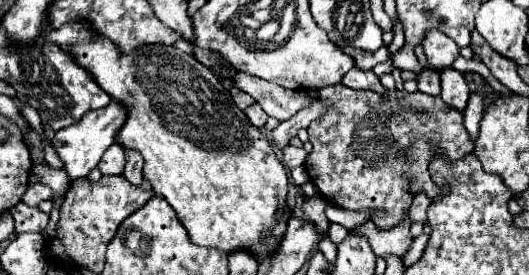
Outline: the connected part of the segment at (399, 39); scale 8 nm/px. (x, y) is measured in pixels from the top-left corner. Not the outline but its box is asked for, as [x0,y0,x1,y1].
[388,17,405,54]

